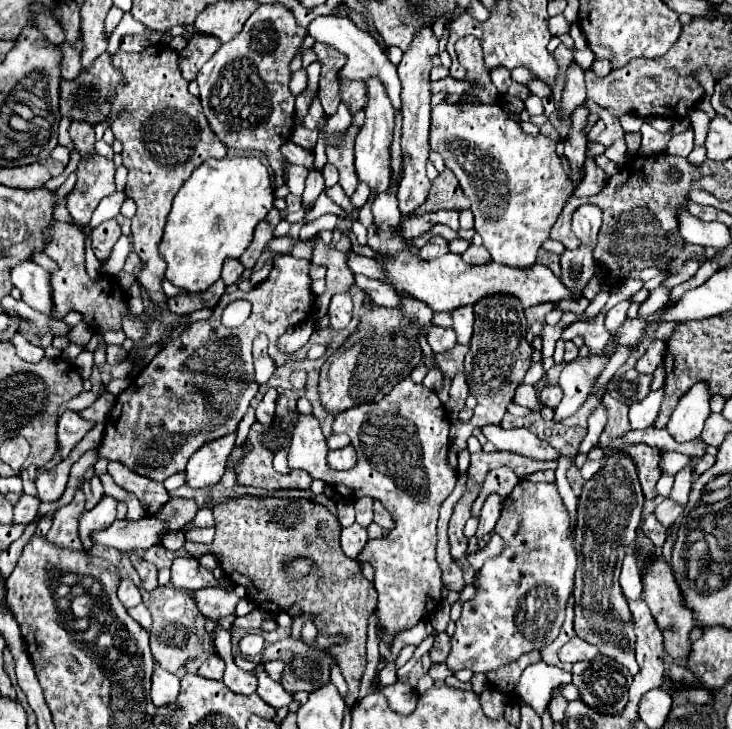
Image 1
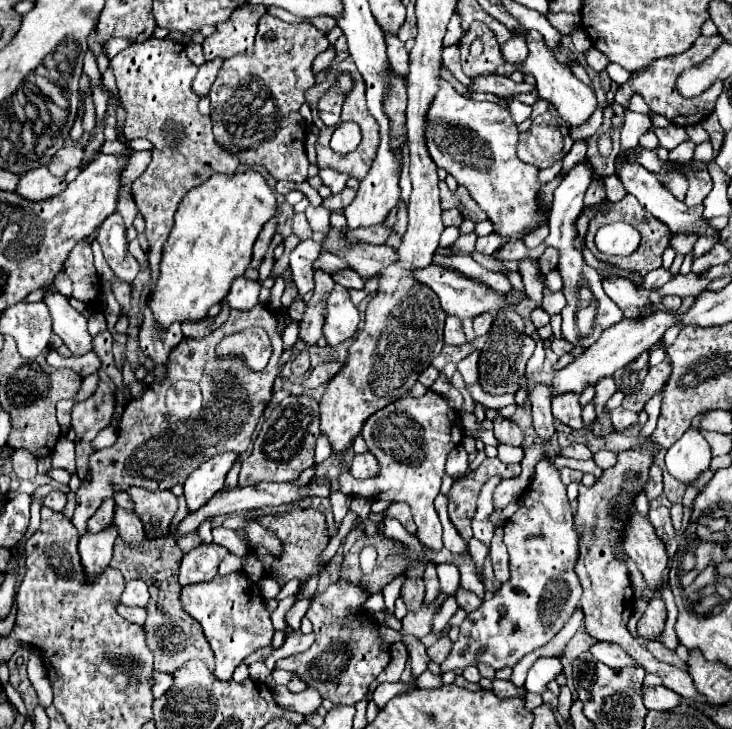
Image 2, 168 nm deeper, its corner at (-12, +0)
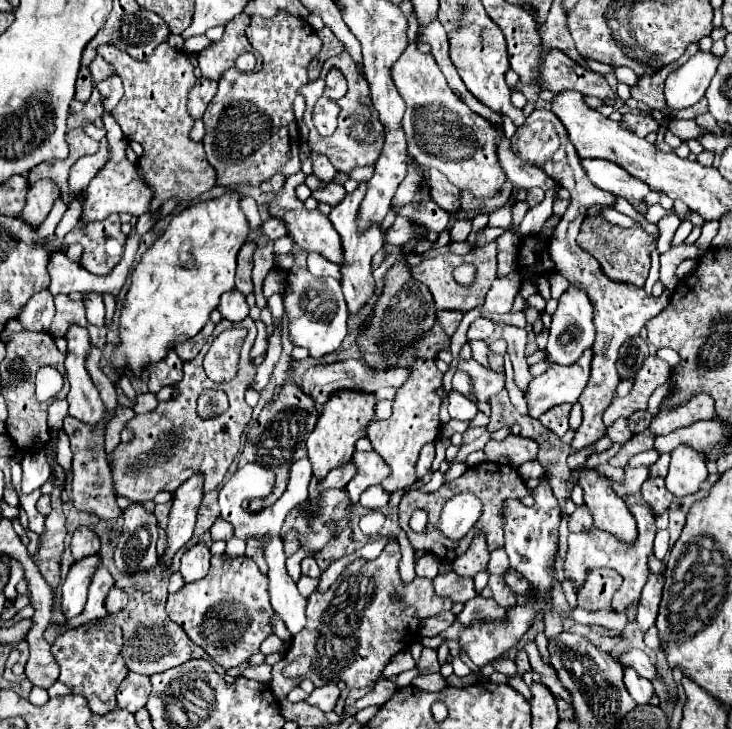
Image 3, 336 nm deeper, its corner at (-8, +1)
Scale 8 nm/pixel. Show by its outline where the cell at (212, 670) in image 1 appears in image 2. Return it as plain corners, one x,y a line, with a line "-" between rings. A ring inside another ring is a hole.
234,572
228,576
214,576
204,584
190,584
180,590
180,600
184,610
202,626
204,636
214,652
216,668
214,676
220,680
230,680
234,668
256,650
268,646
274,636
270,622
270,612
266,610
264,598
256,582
248,578
246,572

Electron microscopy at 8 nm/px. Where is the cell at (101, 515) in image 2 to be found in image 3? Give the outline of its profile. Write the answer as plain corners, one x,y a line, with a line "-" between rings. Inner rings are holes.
80,525
80,527
74,531
74,535
72,535
70,549
72,549
74,559
80,559
82,555
98,553
98,549
100,549
100,537
96,535
96,531
94,531
92,527

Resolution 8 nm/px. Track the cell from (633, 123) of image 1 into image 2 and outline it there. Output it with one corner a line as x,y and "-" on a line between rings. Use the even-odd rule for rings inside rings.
672,123
666,128
652,126
652,130
657,136
660,146
665,147
669,151
689,139
685,127
676,126

